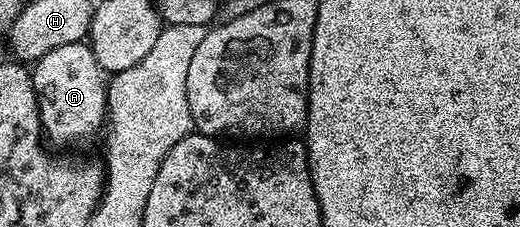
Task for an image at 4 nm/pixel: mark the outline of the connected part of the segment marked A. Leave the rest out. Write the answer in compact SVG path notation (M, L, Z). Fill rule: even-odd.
M87 42L58 45L31 68L32 84L38 101L40 130L53 148L68 147L88 139L103 128L108 114L106 73L98 65ZM56 146L56 147L55 147Z

